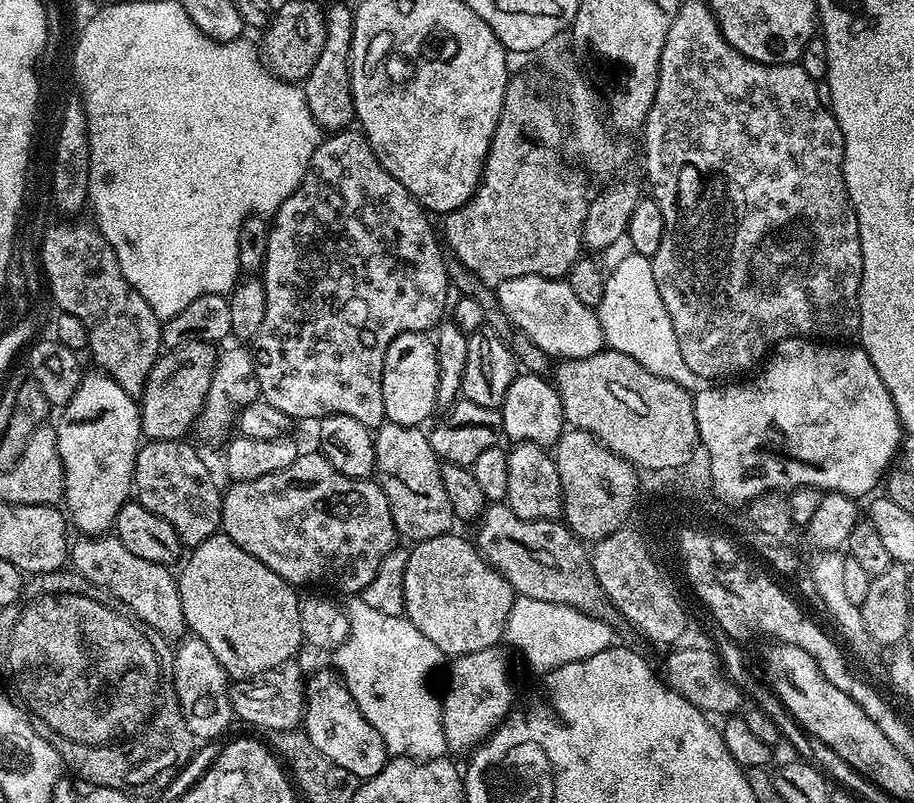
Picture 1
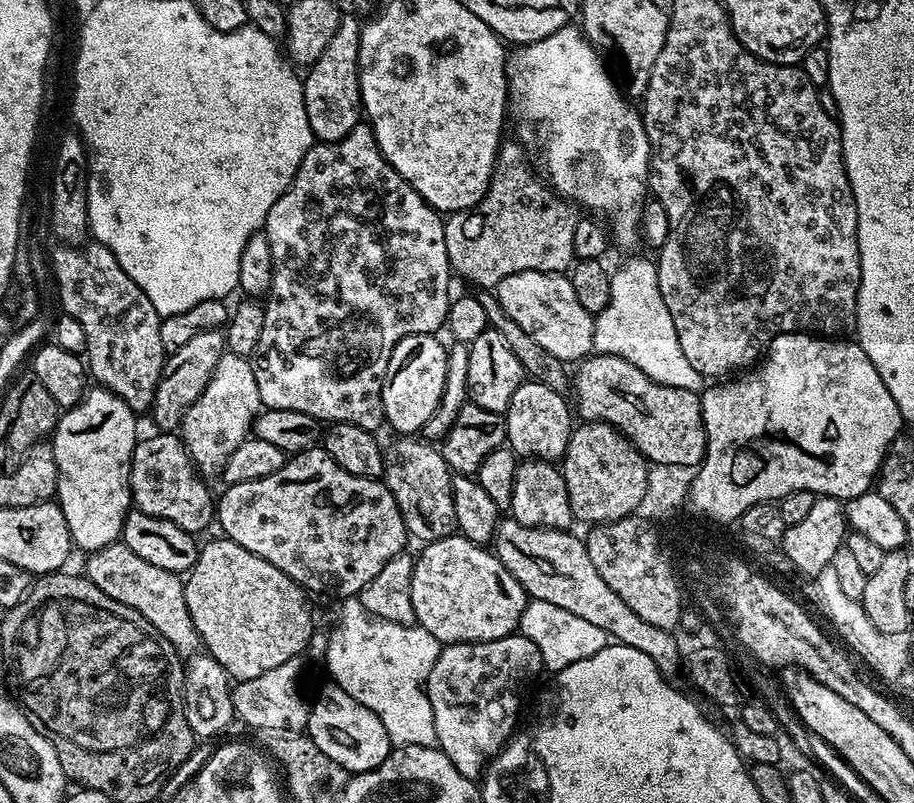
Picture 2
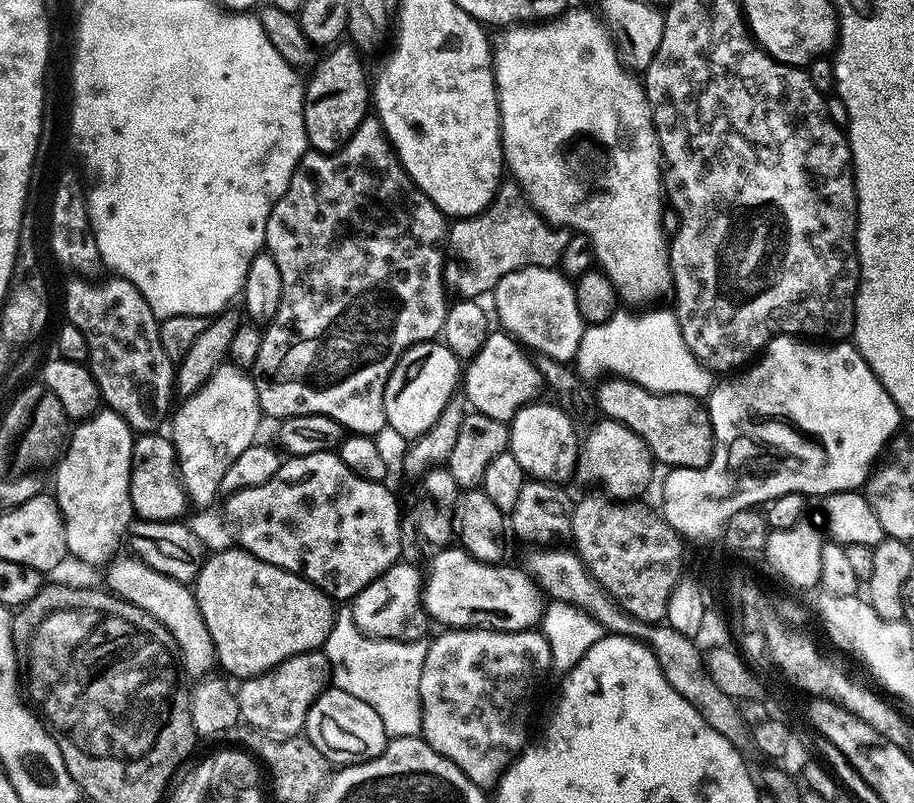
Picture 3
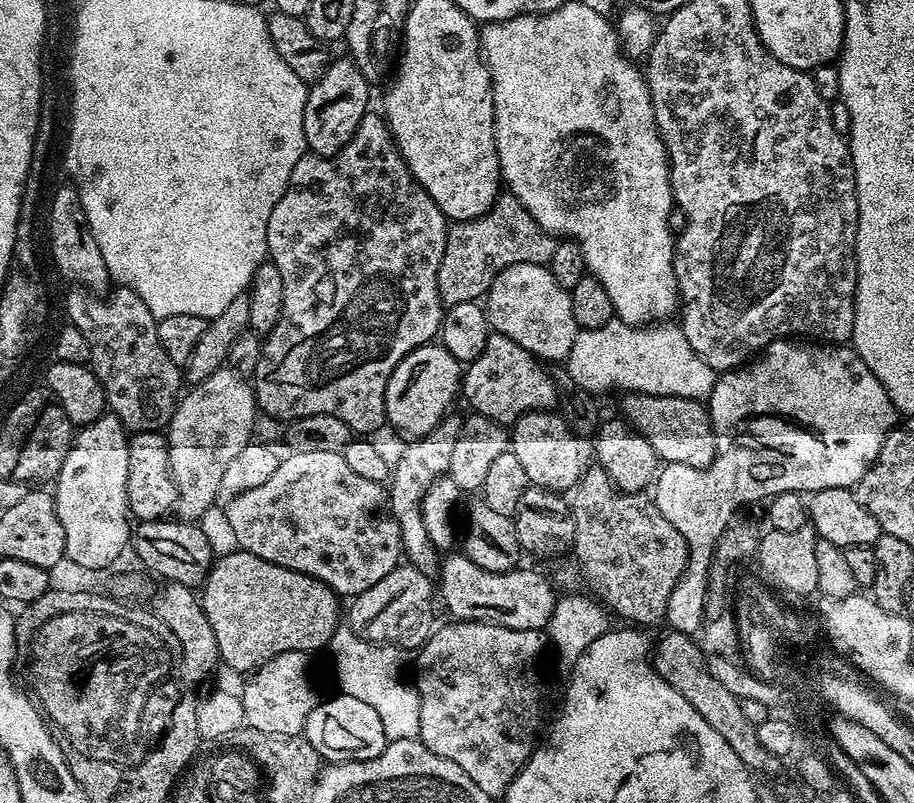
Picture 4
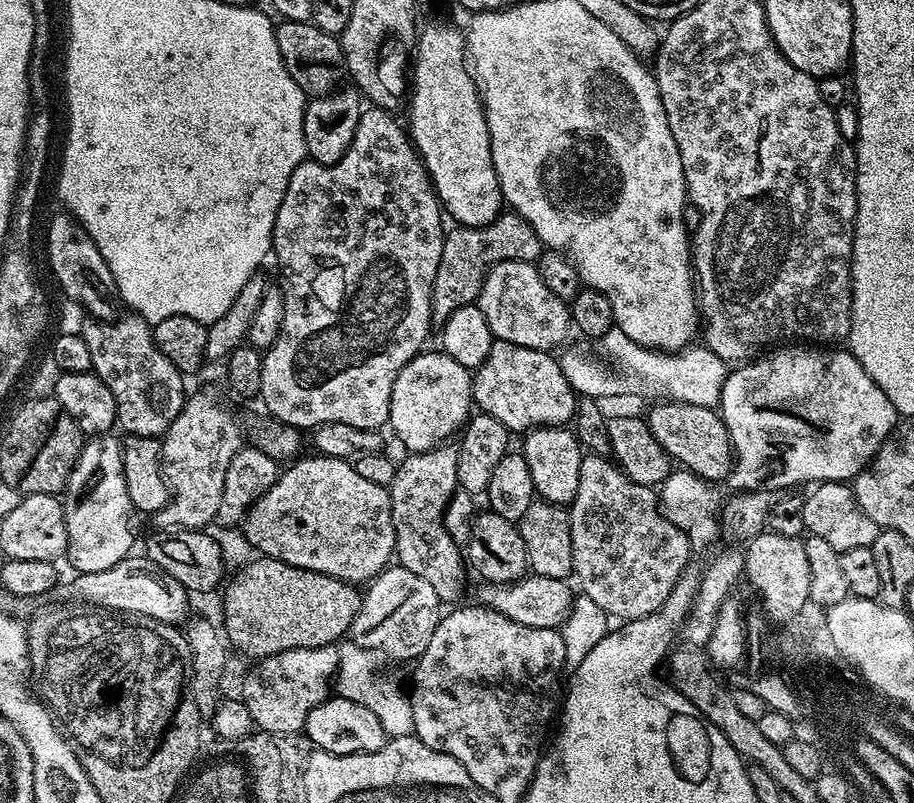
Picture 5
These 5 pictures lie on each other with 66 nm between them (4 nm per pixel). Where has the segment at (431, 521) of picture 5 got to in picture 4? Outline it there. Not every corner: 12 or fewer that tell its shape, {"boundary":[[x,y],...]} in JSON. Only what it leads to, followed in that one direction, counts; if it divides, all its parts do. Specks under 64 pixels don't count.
{"boundary":[[463,415],[408,442],[386,488],[407,563],[430,578],[442,560],[424,496],[447,477]]}

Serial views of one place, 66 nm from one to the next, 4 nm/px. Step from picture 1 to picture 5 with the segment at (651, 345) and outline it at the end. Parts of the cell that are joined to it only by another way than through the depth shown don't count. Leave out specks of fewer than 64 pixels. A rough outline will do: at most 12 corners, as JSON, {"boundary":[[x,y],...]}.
{"boundary":[[615,326],[559,355],[579,397],[716,408],[729,363],[706,346],[642,347]]}

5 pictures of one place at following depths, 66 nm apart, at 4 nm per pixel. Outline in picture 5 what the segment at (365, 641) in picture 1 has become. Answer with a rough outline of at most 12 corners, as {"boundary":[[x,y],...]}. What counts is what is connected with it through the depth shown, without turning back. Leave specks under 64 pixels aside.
{"boundary":[[341,643],[335,695],[366,706],[385,737],[413,735],[414,710],[377,653]]}

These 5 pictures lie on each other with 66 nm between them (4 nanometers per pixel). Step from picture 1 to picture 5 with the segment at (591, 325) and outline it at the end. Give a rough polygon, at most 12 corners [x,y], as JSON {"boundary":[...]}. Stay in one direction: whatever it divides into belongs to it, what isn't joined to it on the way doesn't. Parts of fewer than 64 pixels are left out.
{"boundary":[[531,261],[496,263],[477,304],[493,337],[553,351],[569,305]]}

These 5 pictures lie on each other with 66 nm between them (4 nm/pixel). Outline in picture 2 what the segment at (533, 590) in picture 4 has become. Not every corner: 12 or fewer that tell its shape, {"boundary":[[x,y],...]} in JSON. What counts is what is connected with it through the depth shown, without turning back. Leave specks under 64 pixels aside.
{"boundary":[[423,545],[416,624],[441,645],[511,636],[530,599],[495,551]]}

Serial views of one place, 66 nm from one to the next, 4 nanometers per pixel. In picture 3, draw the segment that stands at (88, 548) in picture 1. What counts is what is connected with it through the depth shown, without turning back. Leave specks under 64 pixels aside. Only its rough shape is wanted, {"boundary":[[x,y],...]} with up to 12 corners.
{"boundary":[[135,555],[103,569],[107,591],[166,626],[183,671],[207,677],[216,647],[185,581]]}

